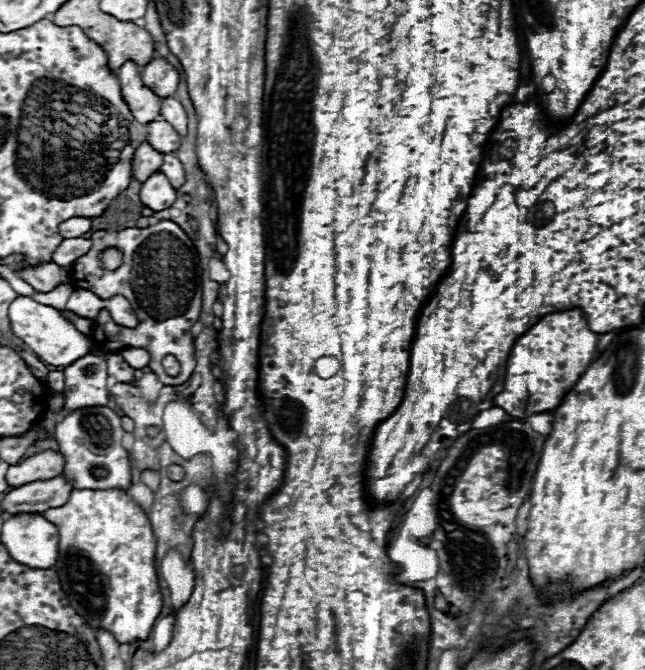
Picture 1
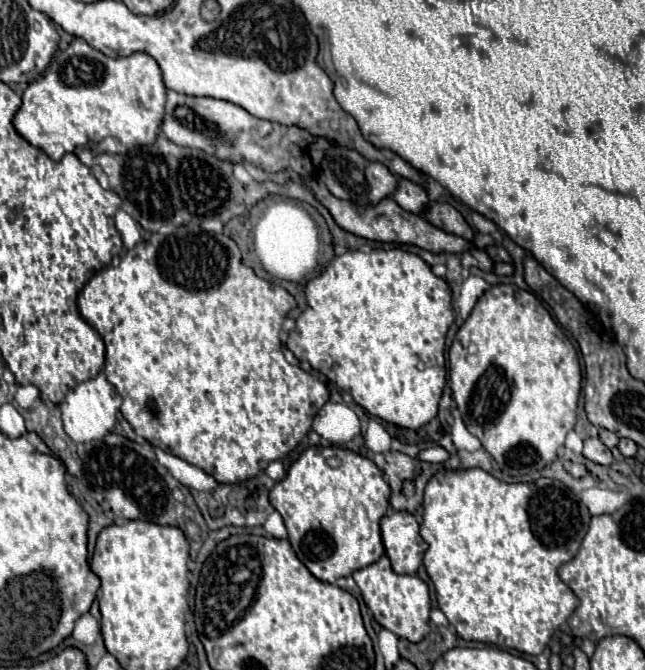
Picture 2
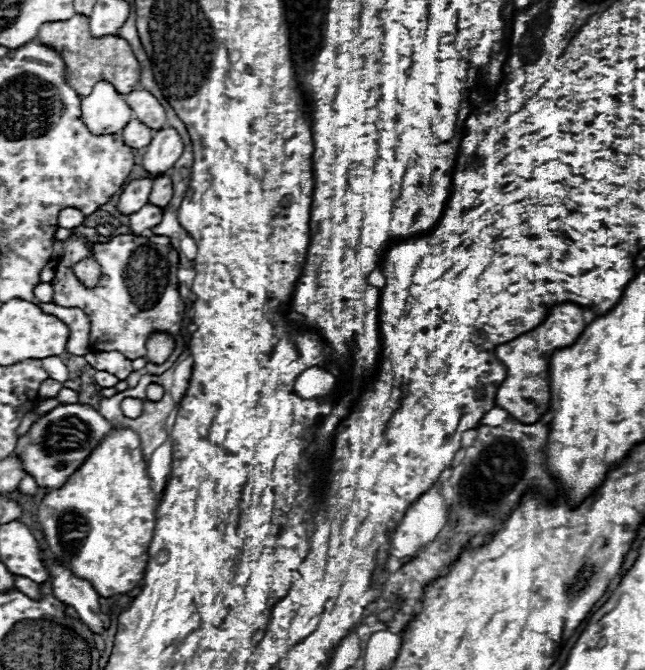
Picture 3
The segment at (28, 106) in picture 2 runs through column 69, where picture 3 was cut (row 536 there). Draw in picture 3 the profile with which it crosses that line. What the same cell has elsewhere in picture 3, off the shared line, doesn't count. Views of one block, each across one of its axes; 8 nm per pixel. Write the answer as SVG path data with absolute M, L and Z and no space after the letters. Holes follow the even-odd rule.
M114 426L66 484L60 490L52 490L38 506L38 522L48 538L52 558L66 564L76 576L92 582L94 590L104 598L136 588L142 582L148 564L148 546L156 528L156 494L152 488L154 482L148 476L138 434L130 428Z

